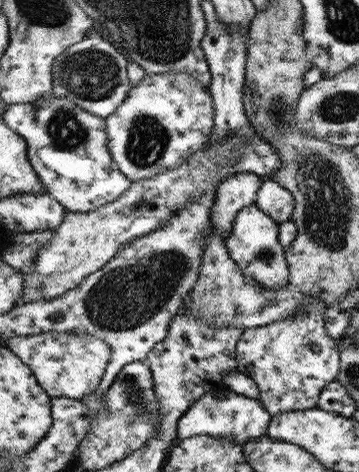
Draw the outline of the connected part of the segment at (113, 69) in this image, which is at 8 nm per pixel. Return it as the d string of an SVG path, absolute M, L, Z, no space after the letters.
M88 38L70 47L55 65L55 93L76 102L85 110L106 120L130 96L130 78L126 78L126 58L104 38Z

